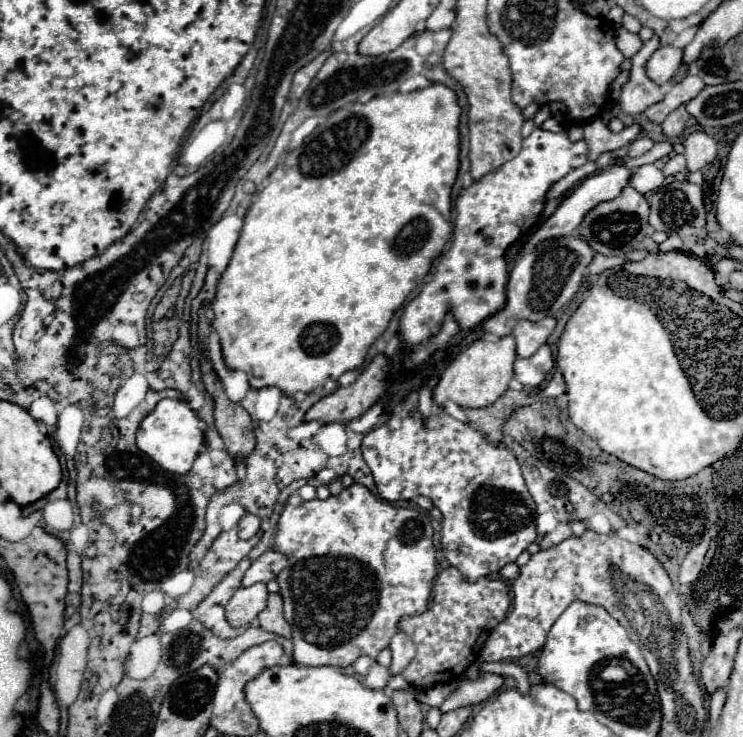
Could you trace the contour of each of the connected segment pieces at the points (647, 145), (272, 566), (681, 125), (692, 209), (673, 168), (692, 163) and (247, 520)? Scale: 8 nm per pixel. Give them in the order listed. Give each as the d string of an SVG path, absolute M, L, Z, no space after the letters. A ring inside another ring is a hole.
M641 135L641 137L637 137L637 139L629 145L627 155L629 155L629 157L641 157L641 155L647 153L651 147L653 147L653 141L651 141L647 135Z
M265 551L245 573L243 577L243 587L249 587L253 583L269 583L271 579L275 579L279 575L279 571L287 565L287 557L279 551Z
M685 105L677 107L673 113L669 113L669 117L661 123L663 127L663 133L669 135L669 137L679 137L683 131L685 131L685 121L687 121L689 113L685 109Z
M671 181L671 183L663 185L661 189L657 189L653 193L649 203L651 203L649 223L653 225L655 231L665 231L667 235L679 235L685 241L685 247L689 249L691 255L705 257L705 249L697 243L697 237L699 237L701 229L705 227L705 217L707 217L705 203L703 203L703 187L701 185Z
M671 155L663 167L663 173L665 175L677 175L681 171L685 171L685 157L683 155Z
M697 131L687 135L683 141L685 145L685 157L687 157L687 169L689 171L707 171L717 157L717 141L709 137L705 131Z
M245 513L239 521L239 537L241 539L251 539L257 531L261 529L261 519L253 517L251 513Z

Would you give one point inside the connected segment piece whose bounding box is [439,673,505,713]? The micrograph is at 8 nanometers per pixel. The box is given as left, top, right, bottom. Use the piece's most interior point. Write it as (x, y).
(478, 691)

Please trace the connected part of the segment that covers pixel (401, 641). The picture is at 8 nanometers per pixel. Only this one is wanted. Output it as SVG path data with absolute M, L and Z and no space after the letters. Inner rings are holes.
M399 631L393 641L391 641L391 653L393 653L393 661L391 661L391 667L389 667L389 673L391 675L397 675L397 673L403 673L403 669L411 663L411 659L415 657L415 645L413 641L403 633Z

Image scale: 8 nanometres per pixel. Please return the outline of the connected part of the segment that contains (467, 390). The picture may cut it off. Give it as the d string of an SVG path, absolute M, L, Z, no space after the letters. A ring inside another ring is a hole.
M487 335L483 339L477 339L465 351L461 351L441 373L441 379L433 391L435 403L441 405L445 399L451 399L461 407L487 407L495 403L509 389L509 381L515 375L513 373L515 359L517 351L513 335L505 337Z

